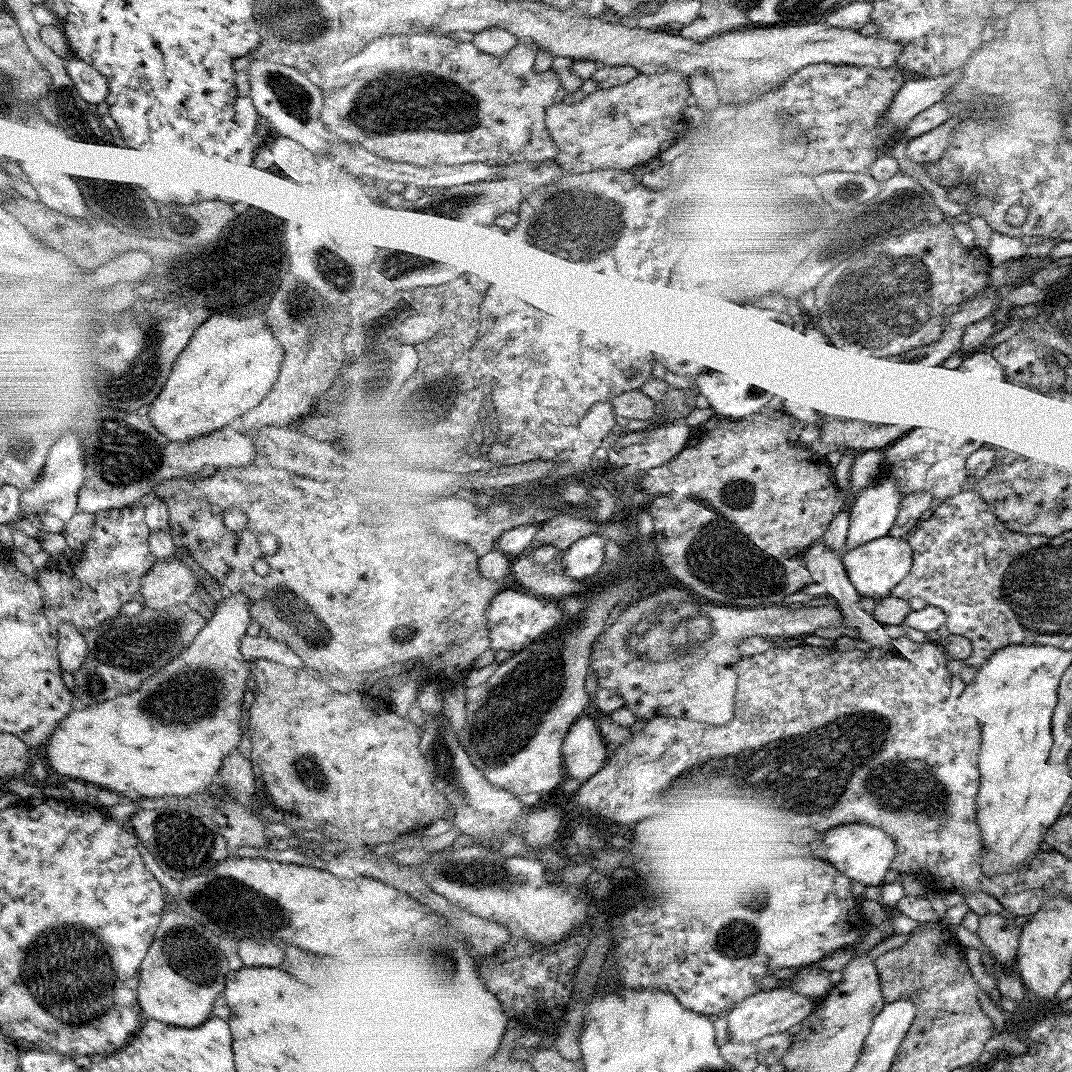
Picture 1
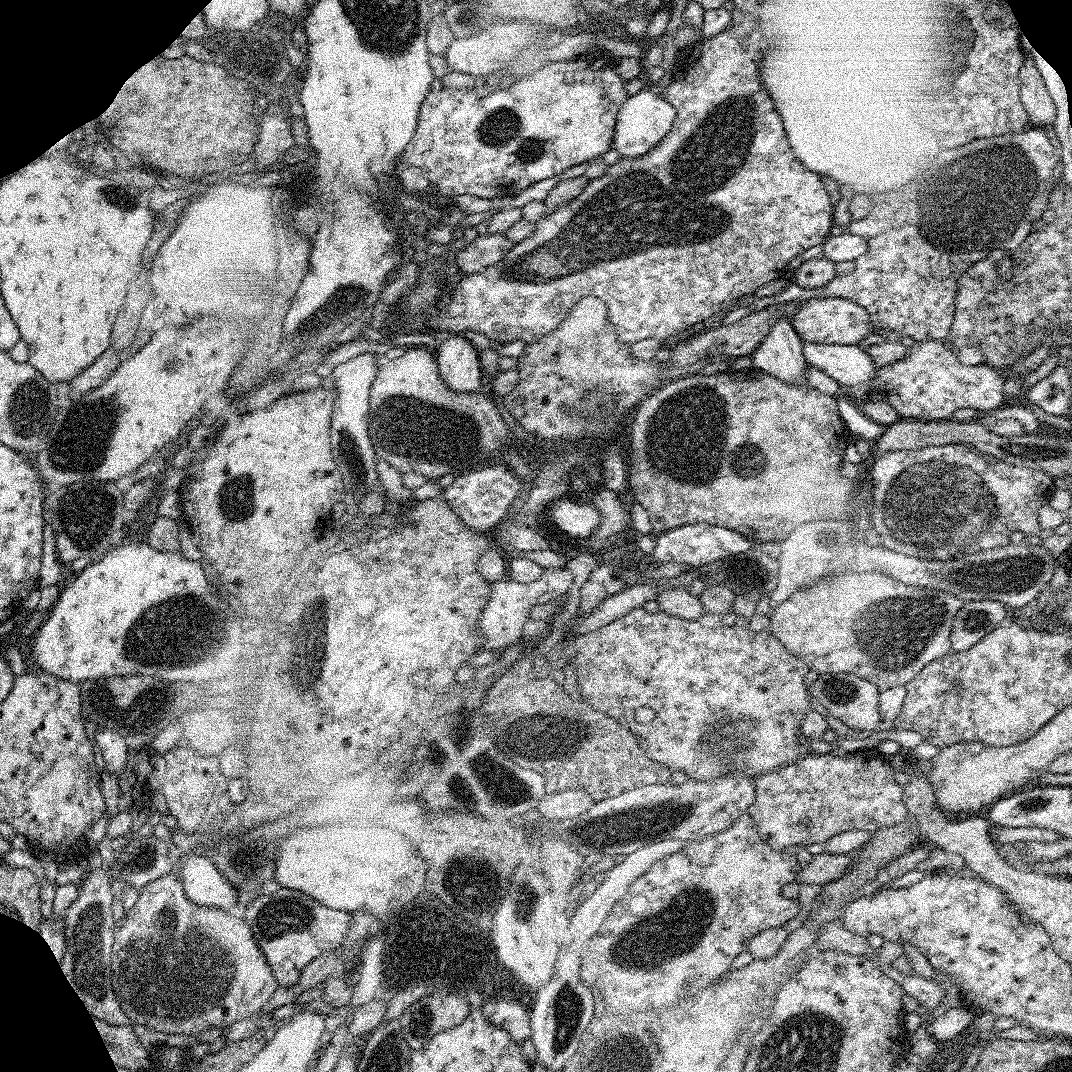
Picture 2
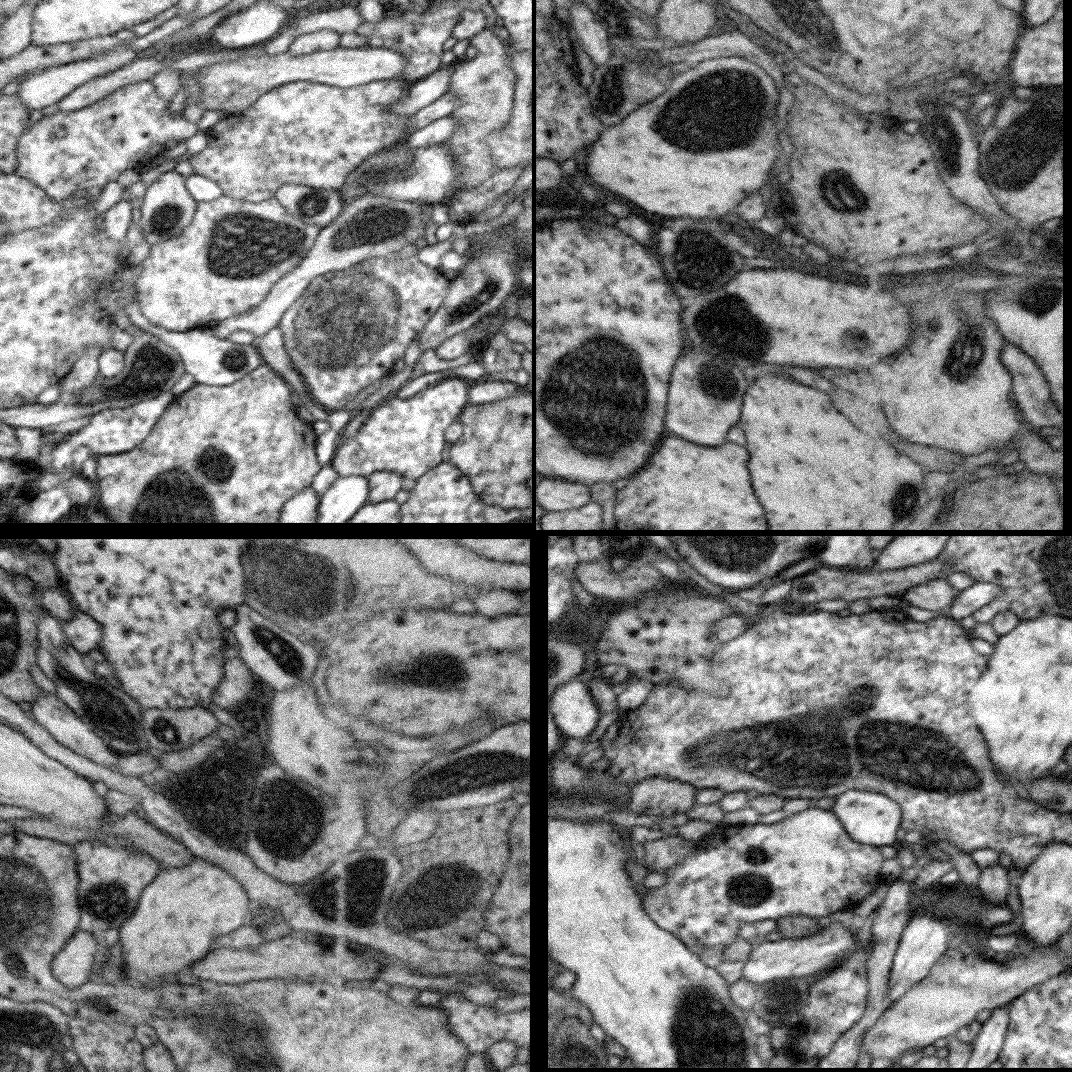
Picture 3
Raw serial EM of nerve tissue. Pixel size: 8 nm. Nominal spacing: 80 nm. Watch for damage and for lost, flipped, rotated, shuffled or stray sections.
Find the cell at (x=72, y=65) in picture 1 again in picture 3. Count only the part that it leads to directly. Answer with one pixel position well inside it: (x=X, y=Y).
(x=85, y=634)

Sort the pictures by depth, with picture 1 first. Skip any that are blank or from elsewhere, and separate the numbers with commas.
1, 2, 3

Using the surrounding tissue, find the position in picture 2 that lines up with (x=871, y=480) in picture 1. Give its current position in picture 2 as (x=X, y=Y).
(x=872, y=398)

